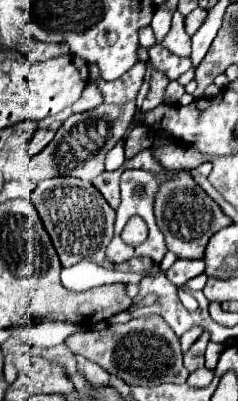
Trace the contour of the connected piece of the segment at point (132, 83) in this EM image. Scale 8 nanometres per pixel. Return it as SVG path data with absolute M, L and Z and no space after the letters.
M137 62L129 72L125 72L117 80L103 80L99 74L99 68L95 64L89 64L89 82L95 84L103 96L105 104L123 104L123 102L135 102L137 94L143 84L143 74L147 70L145 62Z

